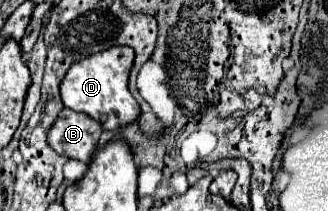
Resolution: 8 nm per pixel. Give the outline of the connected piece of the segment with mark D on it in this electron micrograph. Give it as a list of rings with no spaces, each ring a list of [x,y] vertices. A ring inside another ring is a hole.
[[[127,45],[111,47],[107,51],[89,55],[73,63],[59,85],[63,105],[93,117],[95,121],[101,123],[105,131],[115,131],[121,125],[133,123],[139,117],[139,105],[127,87],[131,65],[133,65],[133,49]]]

